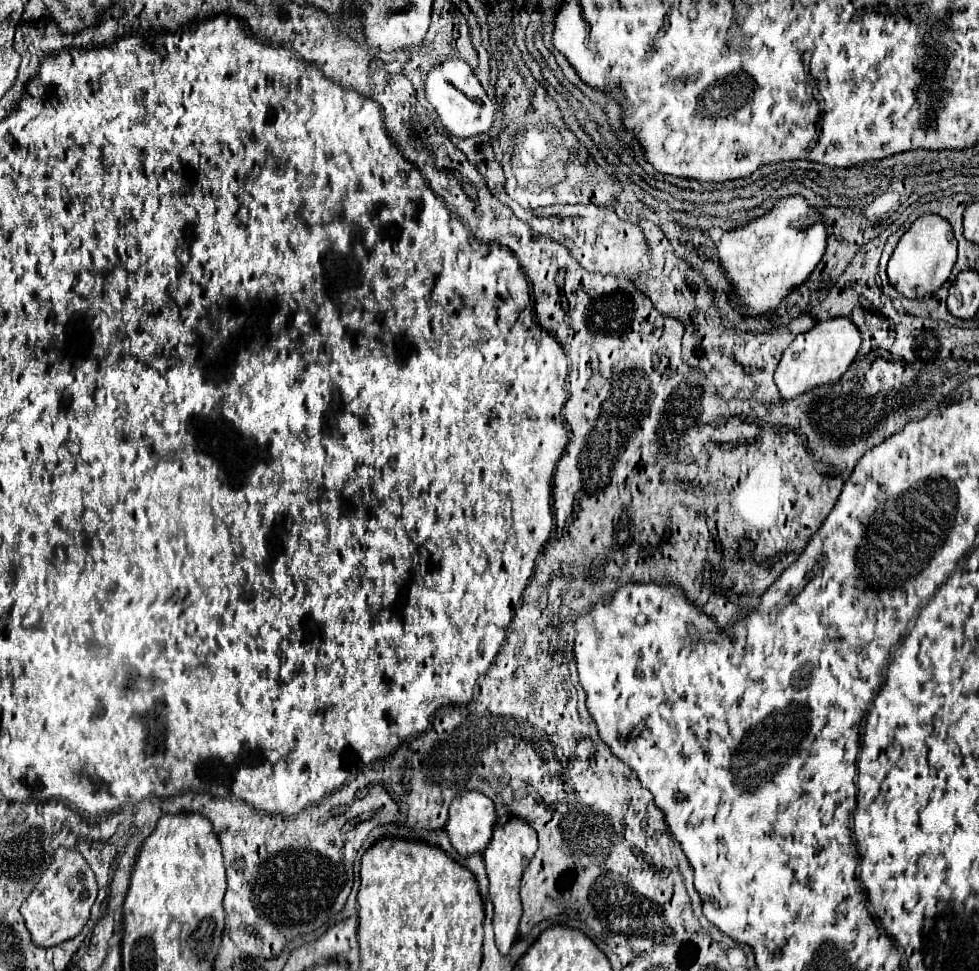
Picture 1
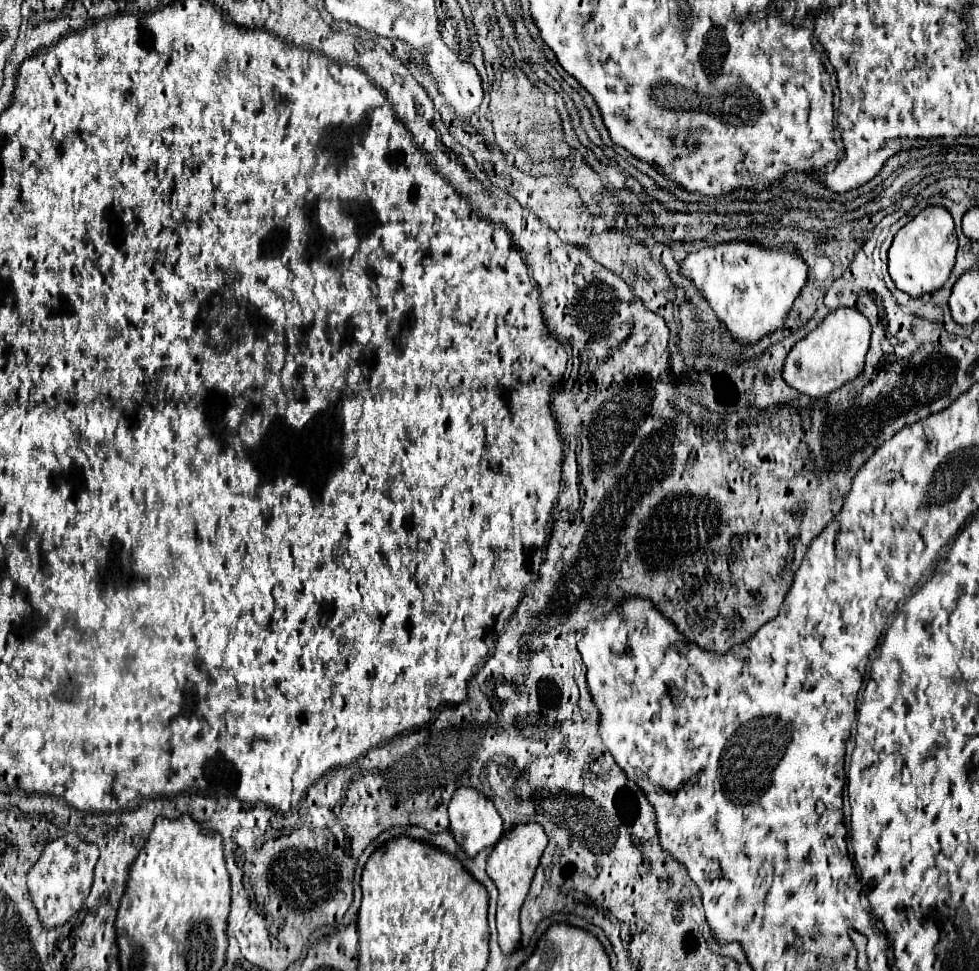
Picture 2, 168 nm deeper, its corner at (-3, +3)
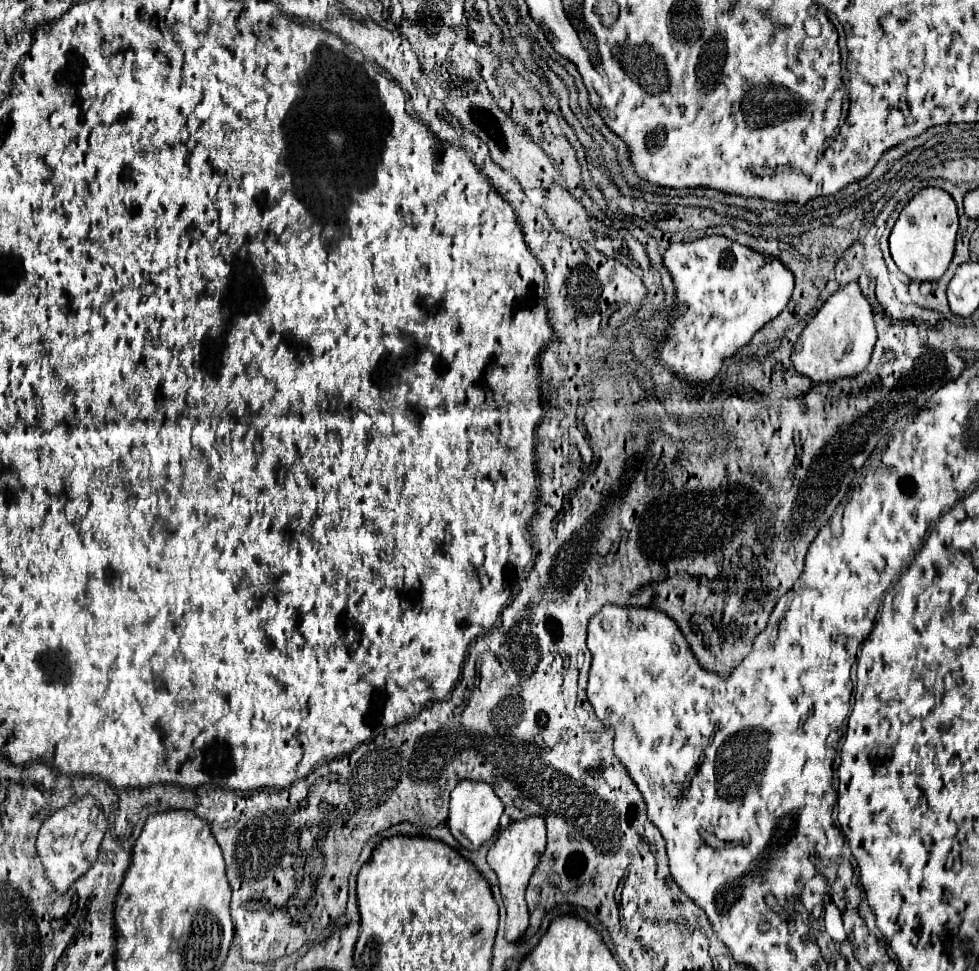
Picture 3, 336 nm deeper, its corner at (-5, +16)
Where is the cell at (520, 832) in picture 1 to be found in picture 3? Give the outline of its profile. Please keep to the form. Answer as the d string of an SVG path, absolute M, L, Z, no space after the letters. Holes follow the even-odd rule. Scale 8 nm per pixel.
M528 816L524 820L510 822L498 832L496 842L488 852L488 864L498 876L498 886L502 892L502 902L506 906L506 940L516 942L528 928L528 908L526 908L526 888L528 880L538 866L540 856L546 850L546 822L542 816Z

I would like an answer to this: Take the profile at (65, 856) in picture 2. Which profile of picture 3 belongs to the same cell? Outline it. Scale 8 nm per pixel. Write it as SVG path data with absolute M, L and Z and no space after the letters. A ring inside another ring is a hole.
M82 798L58 812L54 812L40 828L36 838L36 852L40 862L44 864L44 872L56 888L56 892L66 894L68 888L84 876L84 872L90 870L90 866L96 862L98 846L102 842L106 822L102 816L102 808L92 798Z

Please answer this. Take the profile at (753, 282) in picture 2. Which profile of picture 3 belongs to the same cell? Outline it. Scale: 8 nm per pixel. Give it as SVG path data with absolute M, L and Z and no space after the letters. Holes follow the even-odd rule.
M704 236L688 244L672 244L664 252L664 264L674 278L678 298L674 310L676 320L670 328L666 344L662 346L660 362L676 374L688 378L692 384L710 382L718 374L724 358L732 356L738 348L748 344L764 324L784 312L794 290L794 274L780 258L760 254L748 246L740 246L726 236Z

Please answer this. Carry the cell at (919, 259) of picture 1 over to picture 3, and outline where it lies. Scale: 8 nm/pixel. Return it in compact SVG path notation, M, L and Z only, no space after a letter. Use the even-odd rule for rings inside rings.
M940 188L920 190L902 210L890 234L890 254L896 266L918 282L938 280L950 266L958 234L958 212L952 196Z

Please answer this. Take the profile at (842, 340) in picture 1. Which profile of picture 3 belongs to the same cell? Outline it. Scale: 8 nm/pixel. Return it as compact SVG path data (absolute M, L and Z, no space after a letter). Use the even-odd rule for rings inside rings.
M846 284L832 294L818 314L802 330L792 350L792 364L798 374L808 376L812 382L834 382L838 378L858 376L870 362L876 344L872 306L862 296L858 284Z

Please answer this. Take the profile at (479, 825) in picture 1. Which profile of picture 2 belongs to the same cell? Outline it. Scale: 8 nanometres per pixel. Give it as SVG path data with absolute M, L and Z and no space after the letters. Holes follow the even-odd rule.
M460 787L450 805L448 805L448 811L450 811L450 831L458 843L458 847L468 855L468 857L474 857L478 851L482 849L488 849L488 847L494 847L498 843L498 839L502 837L502 819L494 807L494 803L484 795L480 793L478 789L472 789L472 787Z

